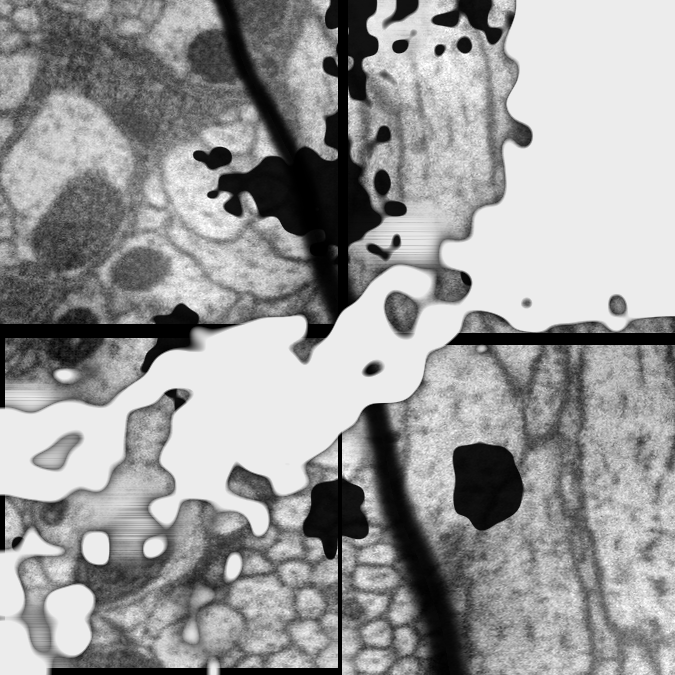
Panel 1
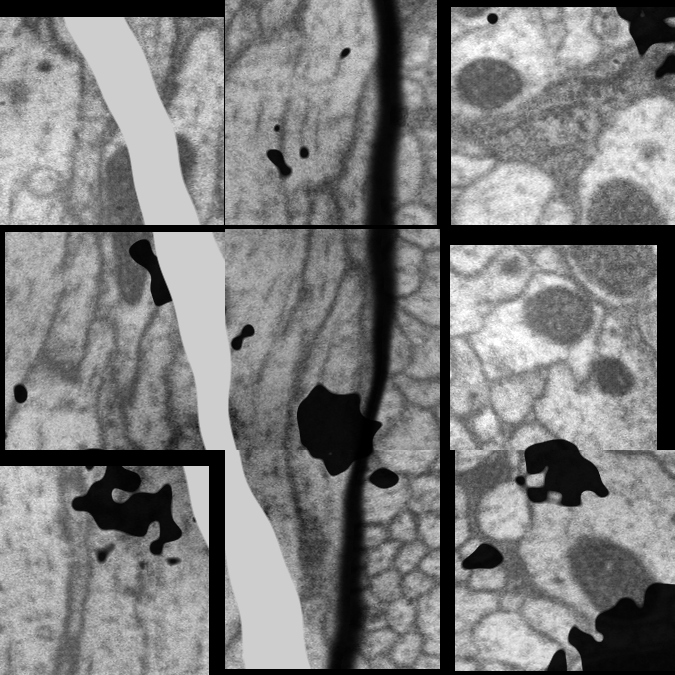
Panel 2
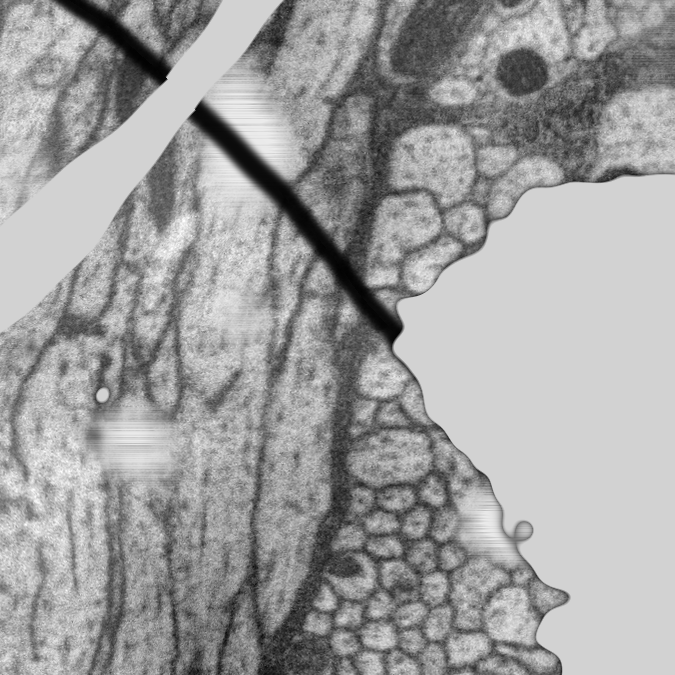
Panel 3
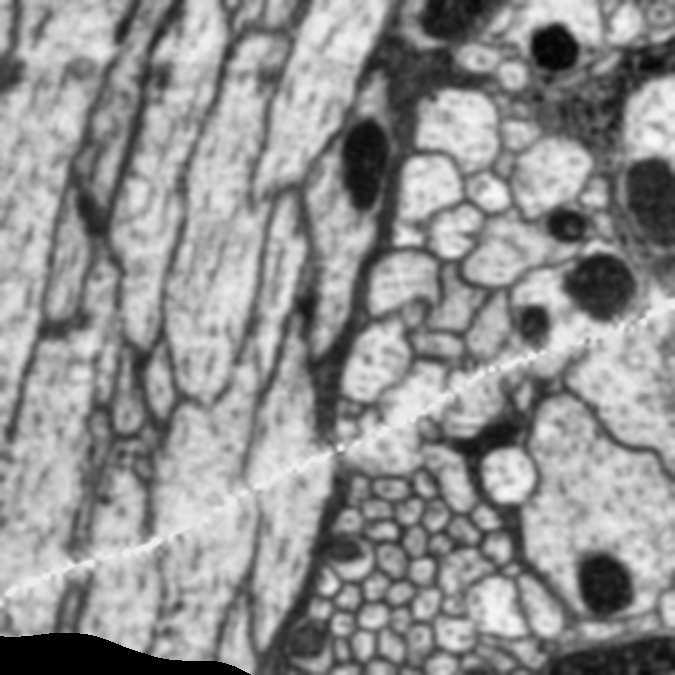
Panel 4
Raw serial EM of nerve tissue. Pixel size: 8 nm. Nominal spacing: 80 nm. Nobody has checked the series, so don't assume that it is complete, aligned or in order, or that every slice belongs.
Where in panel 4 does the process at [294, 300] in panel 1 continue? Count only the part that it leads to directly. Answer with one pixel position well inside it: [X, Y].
[460, 301]

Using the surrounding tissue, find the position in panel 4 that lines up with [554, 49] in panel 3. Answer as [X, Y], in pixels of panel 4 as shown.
[584, 32]

